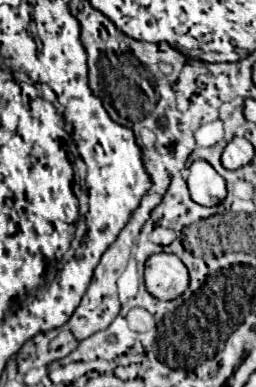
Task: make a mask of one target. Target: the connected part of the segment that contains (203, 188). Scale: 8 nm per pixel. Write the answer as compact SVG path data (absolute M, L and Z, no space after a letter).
M194 161L188 169L188 189L196 203L212 207L226 197L226 183L206 161Z

